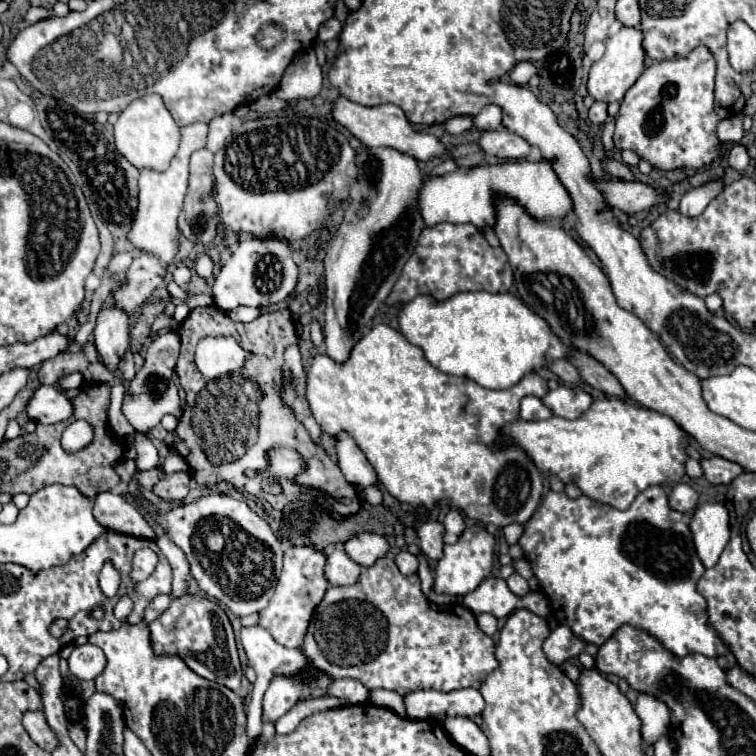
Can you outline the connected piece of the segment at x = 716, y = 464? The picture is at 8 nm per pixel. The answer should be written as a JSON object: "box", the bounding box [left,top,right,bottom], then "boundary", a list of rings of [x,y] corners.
{"box":[701,456,747,484],"boundary":[[[713,456],[713,458],[703,458],[701,460],[701,466],[703,466],[703,472],[705,472],[705,478],[711,482],[711,484],[729,484],[733,482],[739,474],[745,474],[747,470],[731,460],[725,460],[725,458],[719,458],[719,456]]]}

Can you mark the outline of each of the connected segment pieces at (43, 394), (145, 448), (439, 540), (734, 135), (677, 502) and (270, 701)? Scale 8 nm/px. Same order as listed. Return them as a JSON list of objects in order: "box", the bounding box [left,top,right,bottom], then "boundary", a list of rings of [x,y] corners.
[{"box":[25,386,71,424],"boundary":[[[39,386],[35,388],[33,396],[29,398],[25,412],[31,420],[41,424],[55,424],[71,418],[71,402],[59,394],[53,386]]]},{"box":[135,434,159,470],"boundary":[[[135,434],[135,450],[137,450],[137,468],[139,470],[149,470],[149,468],[157,468],[159,466],[159,456],[157,456],[157,448],[151,444],[151,440],[145,434]]]},{"box":[417,522,445,560],"boundary":[[[427,522],[417,530],[419,548],[431,560],[439,560],[443,556],[443,534],[445,526],[441,522]]]},{"box":[717,114,743,142],"boundary":[[[735,114],[731,118],[725,118],[717,126],[717,136],[721,142],[739,142],[743,138],[743,128],[741,128],[741,114]]]},{"box":[669,484,699,514],"boundary":[[[675,484],[673,490],[675,490],[675,492],[669,494],[671,508],[675,508],[675,510],[679,510],[679,512],[685,512],[685,514],[693,512],[695,506],[697,506],[697,500],[699,500],[697,492],[695,492],[689,484]]]},{"box":[263,678,305,724],"boundary":[[[275,678],[263,698],[263,722],[275,724],[301,698],[305,686],[303,678]]]}]

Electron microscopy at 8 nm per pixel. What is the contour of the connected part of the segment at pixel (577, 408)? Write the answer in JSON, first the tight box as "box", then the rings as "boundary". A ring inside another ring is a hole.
{"box":[543,386,593,420],"boundary":[[[559,386],[557,390],[551,390],[543,396],[543,404],[551,408],[555,416],[575,420],[583,412],[589,410],[593,398],[585,390],[573,390],[569,386]]]}

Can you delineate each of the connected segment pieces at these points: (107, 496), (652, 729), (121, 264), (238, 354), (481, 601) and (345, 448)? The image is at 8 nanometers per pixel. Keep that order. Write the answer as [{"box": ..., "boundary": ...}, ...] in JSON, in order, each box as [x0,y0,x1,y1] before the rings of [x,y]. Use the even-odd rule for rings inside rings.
[{"box":[95,492,155,538],"boundary":[[[99,492],[95,496],[95,506],[101,510],[101,514],[95,514],[95,518],[117,532],[139,536],[139,538],[155,538],[155,532],[151,526],[143,520],[143,516],[137,512],[137,508],[127,500],[125,494],[115,492]]]},{"box":[635,694,669,746],"boundary":[[[639,694],[635,702],[635,712],[641,718],[641,738],[647,746],[653,746],[669,732],[669,710],[657,698],[651,698],[649,694]]]},{"box":[111,252,133,272],"boundary":[[[123,252],[123,254],[117,254],[113,260],[111,260],[111,270],[115,272],[127,272],[129,266],[133,262],[133,254],[131,252]]]},{"box":[195,338,249,378],"boundary":[[[203,338],[197,344],[195,364],[207,378],[219,378],[243,366],[249,354],[239,348],[235,338]]]},{"box":[463,578,523,618],"boundary":[[[485,578],[477,590],[463,596],[463,606],[475,616],[489,612],[495,618],[507,618],[511,610],[523,606],[523,598],[515,596],[503,578]]]},{"box":[335,430,377,488],"boundary":[[[341,430],[335,436],[335,450],[337,450],[339,468],[341,468],[343,476],[347,478],[347,482],[351,482],[359,488],[367,488],[369,484],[377,482],[377,474],[375,474],[373,466],[367,462],[365,454],[355,444],[355,440],[349,432]]]}]

